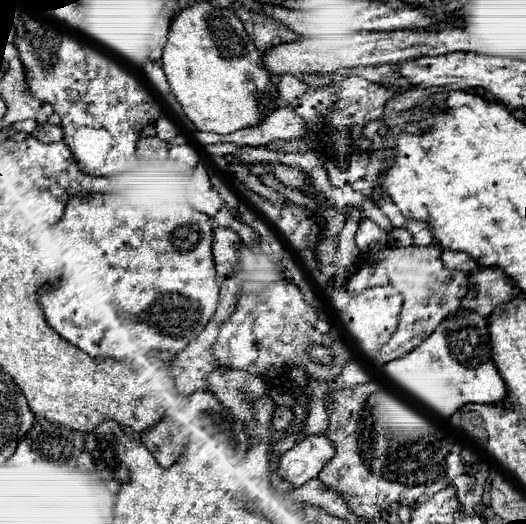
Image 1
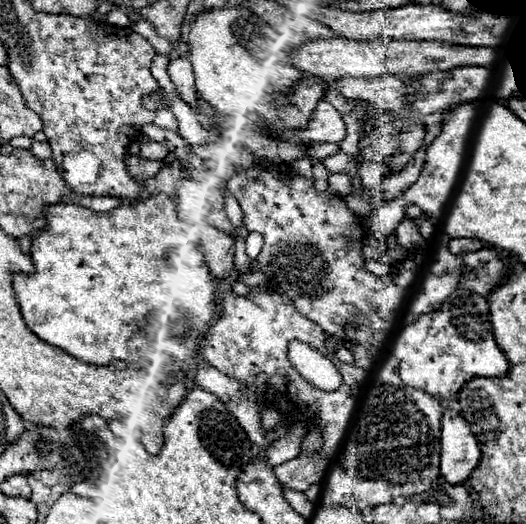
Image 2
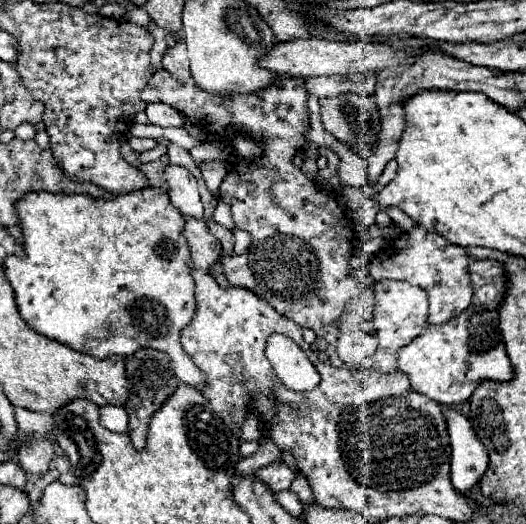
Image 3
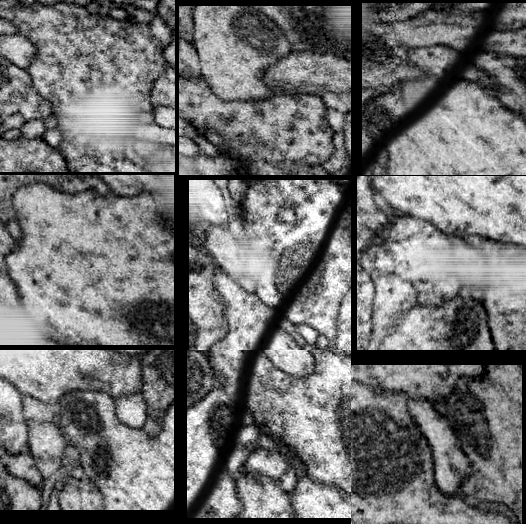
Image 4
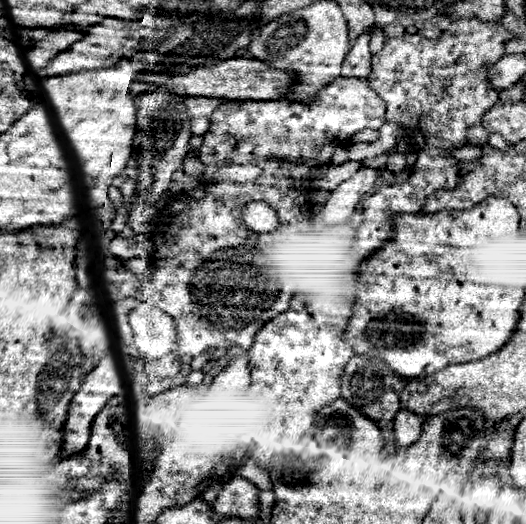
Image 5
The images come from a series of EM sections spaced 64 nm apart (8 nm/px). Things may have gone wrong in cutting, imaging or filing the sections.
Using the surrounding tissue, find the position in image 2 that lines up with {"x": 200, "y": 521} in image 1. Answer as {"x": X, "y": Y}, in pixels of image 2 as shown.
{"x": 194, "y": 510}

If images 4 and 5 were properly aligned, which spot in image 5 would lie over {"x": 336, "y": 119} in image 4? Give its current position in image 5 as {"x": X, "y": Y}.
{"x": 198, "y": 125}

